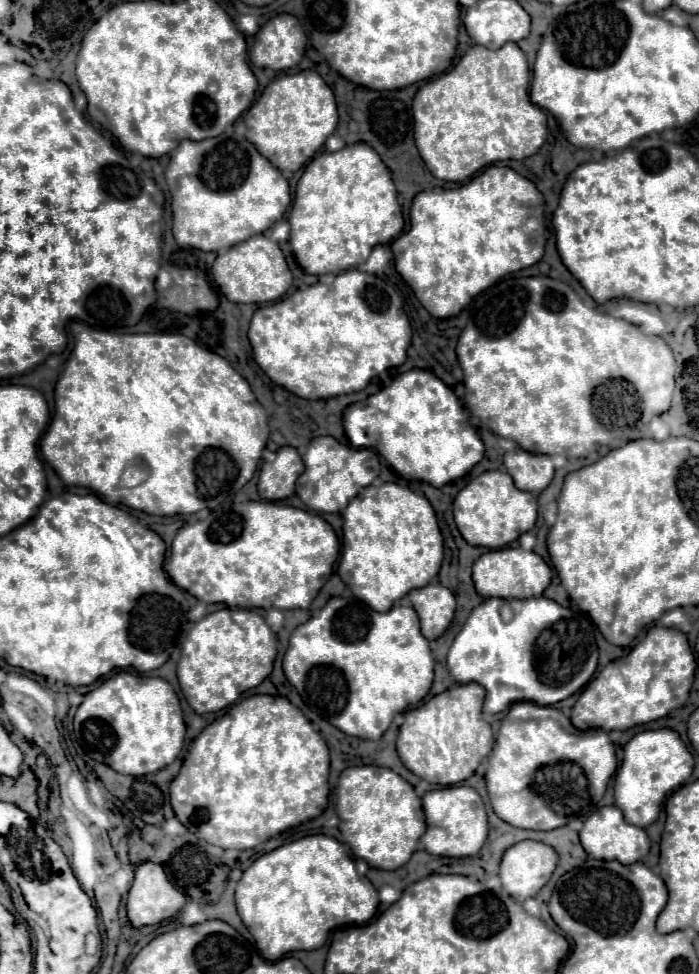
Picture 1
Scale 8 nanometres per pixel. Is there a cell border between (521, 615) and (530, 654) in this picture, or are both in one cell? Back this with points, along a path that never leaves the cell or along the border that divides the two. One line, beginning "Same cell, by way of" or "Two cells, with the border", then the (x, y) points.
Same cell, by way of (519, 637)

